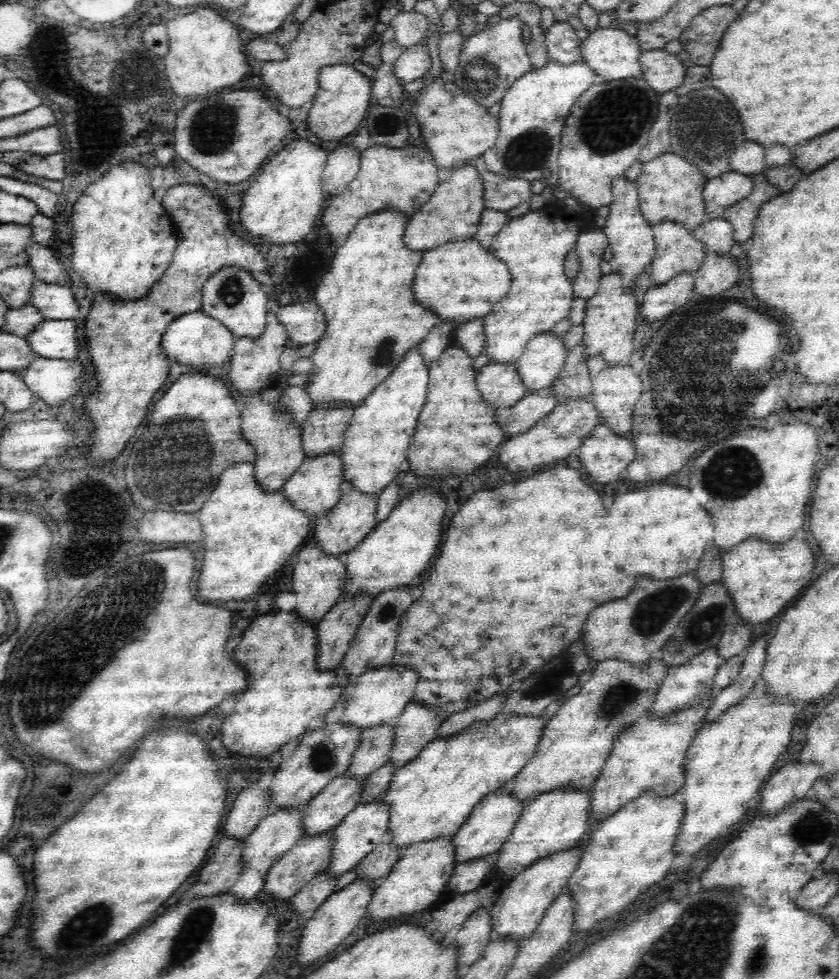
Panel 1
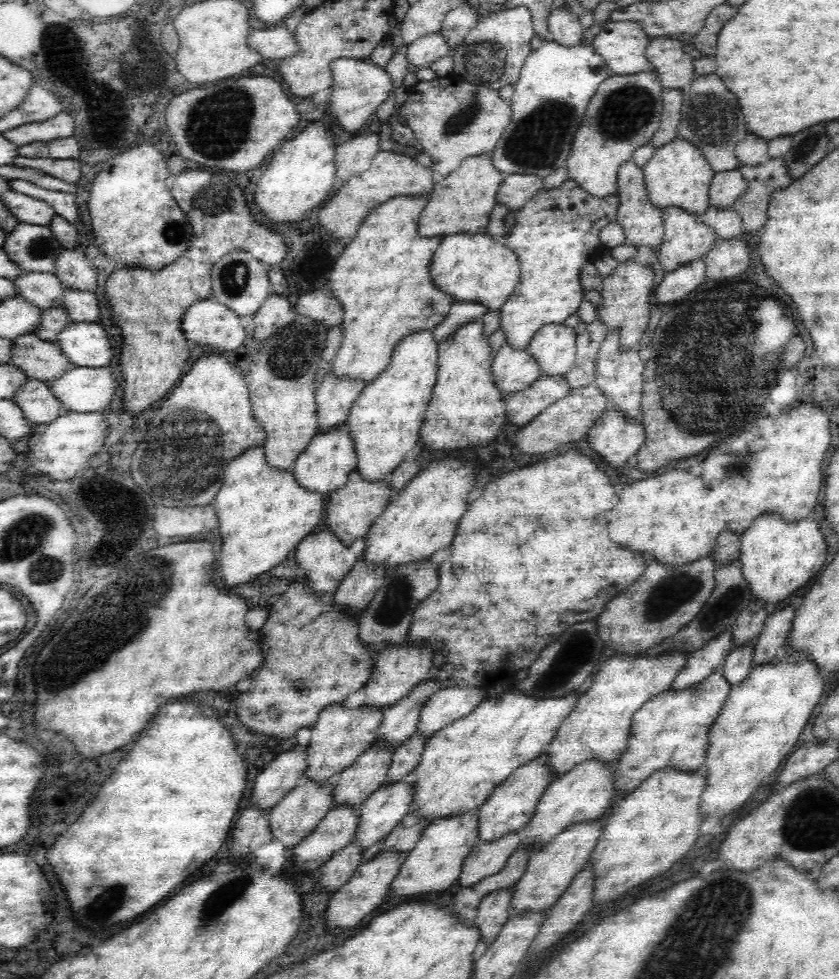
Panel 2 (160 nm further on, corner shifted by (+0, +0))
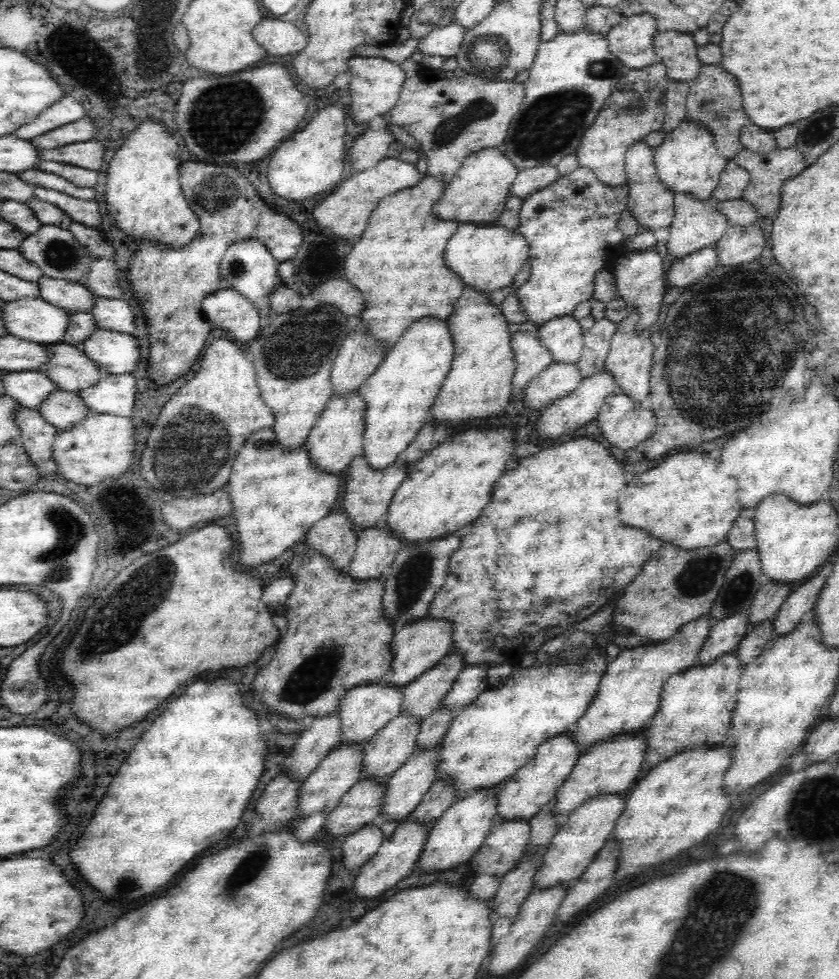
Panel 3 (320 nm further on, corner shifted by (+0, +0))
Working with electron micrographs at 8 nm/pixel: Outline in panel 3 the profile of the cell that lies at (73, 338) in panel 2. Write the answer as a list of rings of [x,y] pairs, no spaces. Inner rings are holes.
[[[98,329],[81,349],[105,375],[124,376],[137,369],[142,343],[131,334]]]

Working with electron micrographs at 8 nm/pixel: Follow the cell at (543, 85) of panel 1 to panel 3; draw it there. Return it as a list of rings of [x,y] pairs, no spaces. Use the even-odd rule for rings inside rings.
[[[585,27],[572,34],[558,31],[553,39],[539,44],[530,67],[530,76],[525,82],[526,98],[510,123],[506,140],[497,147],[498,150],[511,160],[518,172],[540,164],[557,166],[564,156],[577,153],[586,129],[598,118],[606,100],[612,96],[616,84],[630,69],[624,67],[623,63],[611,54],[604,34],[590,32]]]

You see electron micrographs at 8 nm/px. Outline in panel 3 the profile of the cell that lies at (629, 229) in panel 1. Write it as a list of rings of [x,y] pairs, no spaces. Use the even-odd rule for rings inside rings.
[[[645,140],[638,141],[626,152],[626,176],[629,187],[627,210],[638,220],[642,230],[671,227],[675,214],[674,192],[665,186],[657,176],[654,164],[654,152]]]

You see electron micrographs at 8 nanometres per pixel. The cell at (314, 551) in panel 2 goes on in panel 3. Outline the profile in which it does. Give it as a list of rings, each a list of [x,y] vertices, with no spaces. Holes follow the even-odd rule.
[[[339,507],[318,520],[305,534],[308,548],[326,555],[334,568],[346,570],[355,556],[357,549],[355,524]]]

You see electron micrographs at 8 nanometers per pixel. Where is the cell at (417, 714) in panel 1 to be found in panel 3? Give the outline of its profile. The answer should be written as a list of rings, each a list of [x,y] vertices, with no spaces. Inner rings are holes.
[[[472,664],[472,666],[464,668],[452,685],[448,696],[442,699],[441,706],[447,706],[459,712],[472,700],[476,700],[482,692],[490,687],[488,669],[489,667],[485,664]]]

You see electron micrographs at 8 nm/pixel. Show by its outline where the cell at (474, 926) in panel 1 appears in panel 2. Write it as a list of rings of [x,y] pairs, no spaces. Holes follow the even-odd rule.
[[[514,886],[498,888],[480,901],[474,923],[481,932],[481,940],[486,944],[492,944],[495,941],[498,933],[511,918],[510,900],[513,897],[513,890]]]

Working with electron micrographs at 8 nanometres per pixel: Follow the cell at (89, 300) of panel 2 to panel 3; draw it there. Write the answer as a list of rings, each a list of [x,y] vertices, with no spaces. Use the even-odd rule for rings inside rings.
[[[103,299],[95,300],[91,310],[98,329],[112,330],[126,334],[136,334],[136,315],[134,309],[126,299]]]

